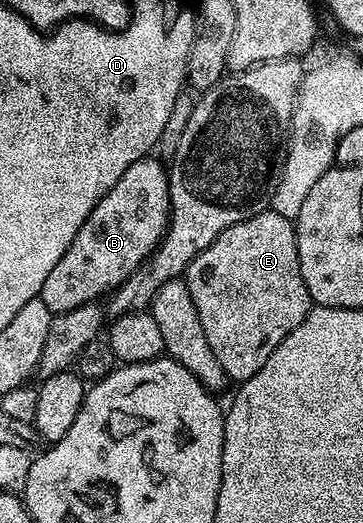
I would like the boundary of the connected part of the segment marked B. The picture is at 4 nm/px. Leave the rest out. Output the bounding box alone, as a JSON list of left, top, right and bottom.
[39,157,170,315]

